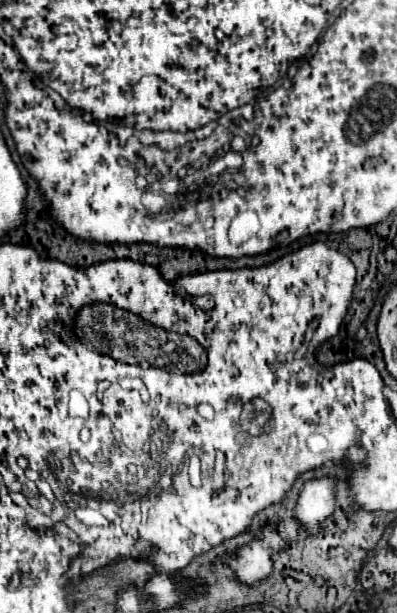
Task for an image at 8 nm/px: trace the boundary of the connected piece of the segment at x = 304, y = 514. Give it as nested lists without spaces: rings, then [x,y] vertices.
[[[330,478],[306,482],[296,504],[296,518],[306,530],[316,532],[318,524],[334,510],[334,482]]]

